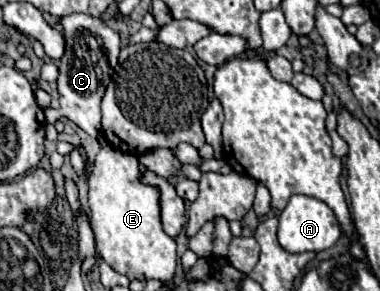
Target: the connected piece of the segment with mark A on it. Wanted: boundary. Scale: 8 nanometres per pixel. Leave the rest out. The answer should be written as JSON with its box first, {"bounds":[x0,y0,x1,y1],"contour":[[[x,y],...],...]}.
{"bounds":[278,195,342,253],"contour":[[[294,195],[286,209],[280,213],[278,217],[280,225],[278,225],[278,243],[284,251],[288,253],[304,253],[304,251],[324,251],[324,249],[330,249],[342,235],[342,229],[340,229],[340,223],[336,221],[332,209],[314,199],[314,197],[306,197],[306,195]]]}

